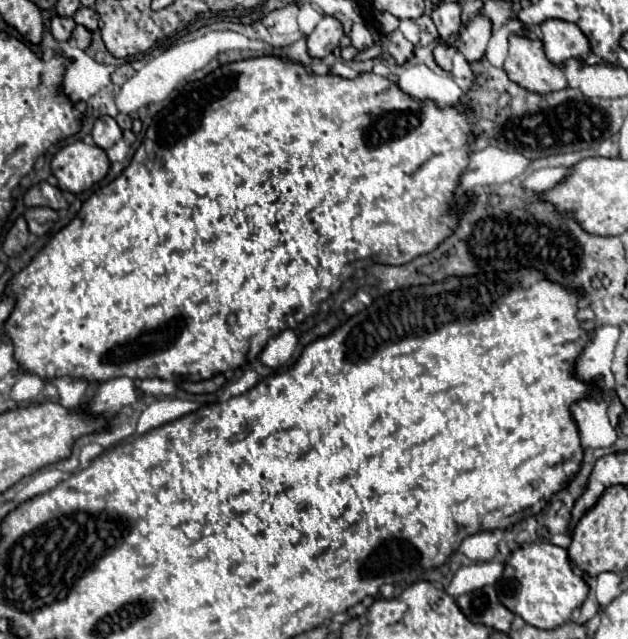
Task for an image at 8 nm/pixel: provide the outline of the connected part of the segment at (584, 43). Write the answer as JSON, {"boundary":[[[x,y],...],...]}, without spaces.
{"boundary":[[[549,19],[541,25],[541,31],[547,59],[553,65],[561,65],[567,59],[585,59],[591,55],[589,39],[575,23]]]}

